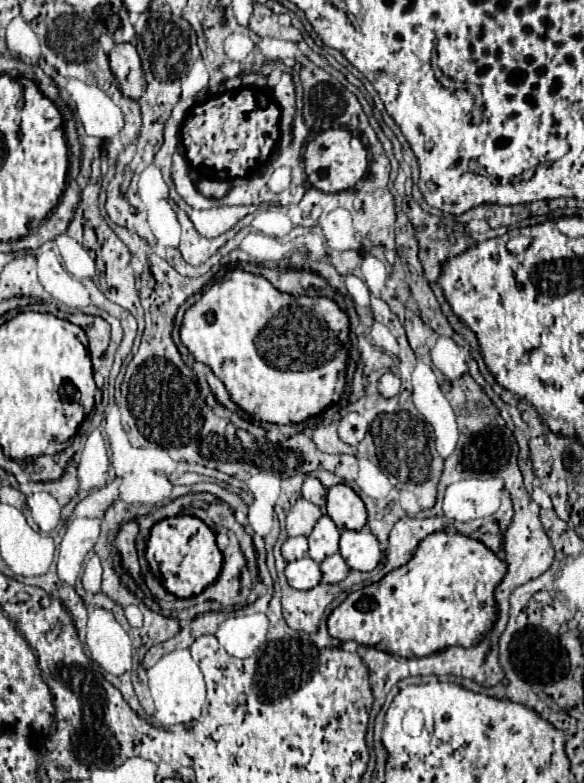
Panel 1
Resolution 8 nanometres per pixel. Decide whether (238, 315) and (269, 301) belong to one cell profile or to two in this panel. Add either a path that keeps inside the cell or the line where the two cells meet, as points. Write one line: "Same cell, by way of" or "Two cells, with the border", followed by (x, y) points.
Same cell, by way of (249, 304), (270, 296)

